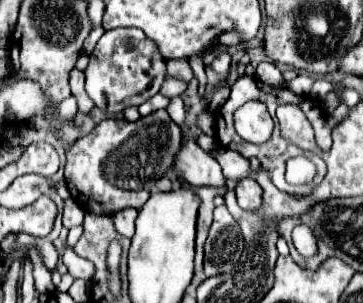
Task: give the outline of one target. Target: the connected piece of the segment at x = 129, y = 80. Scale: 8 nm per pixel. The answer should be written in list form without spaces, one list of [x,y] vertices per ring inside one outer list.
[[[113,28],[107,30],[93,54],[89,56],[85,70],[85,92],[99,110],[121,112],[127,106],[141,106],[145,100],[155,96],[165,82],[165,60],[159,56],[153,40],[147,40],[139,28]]]

